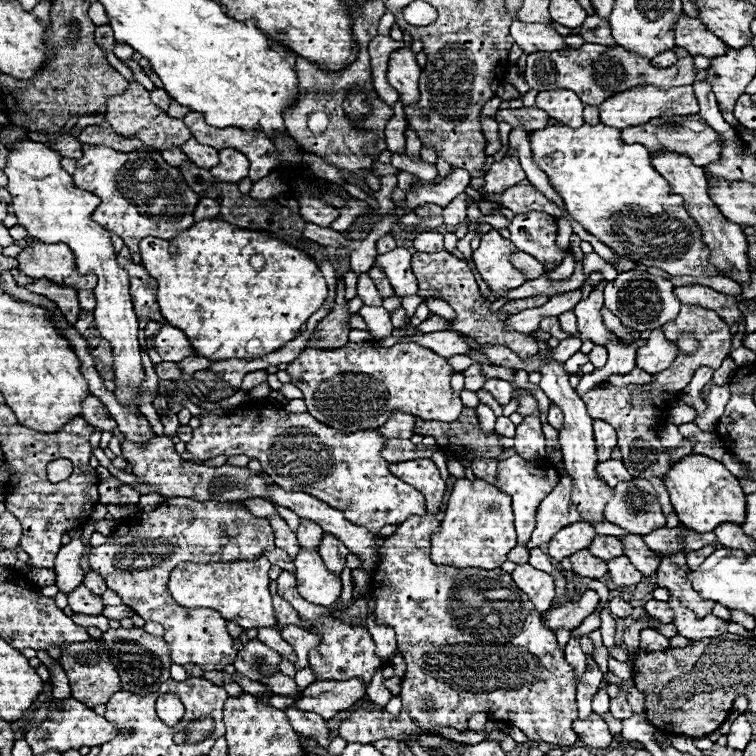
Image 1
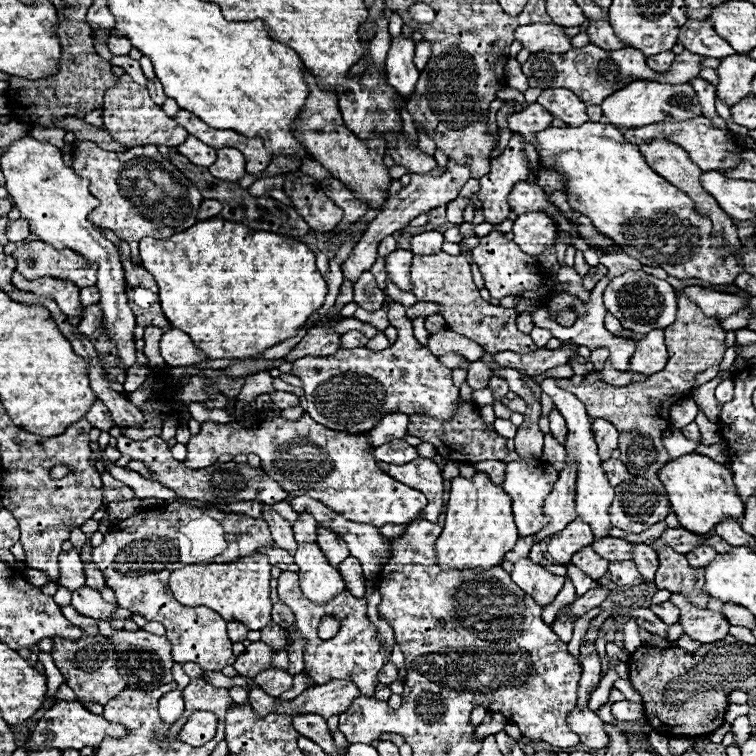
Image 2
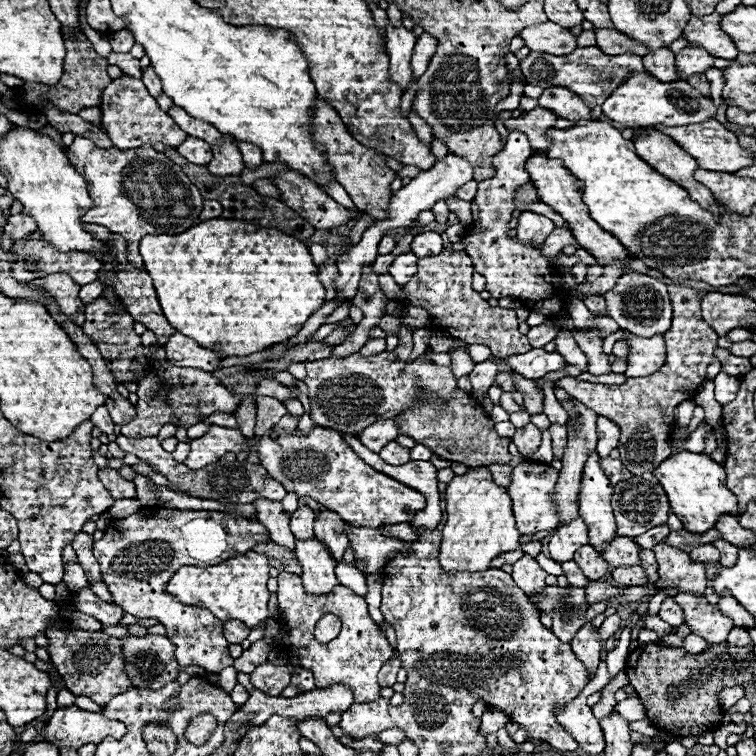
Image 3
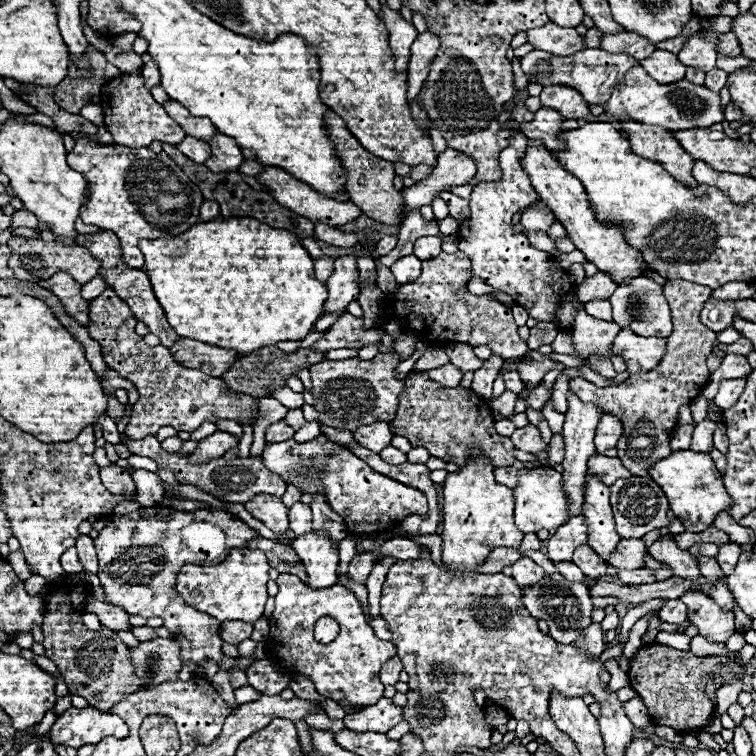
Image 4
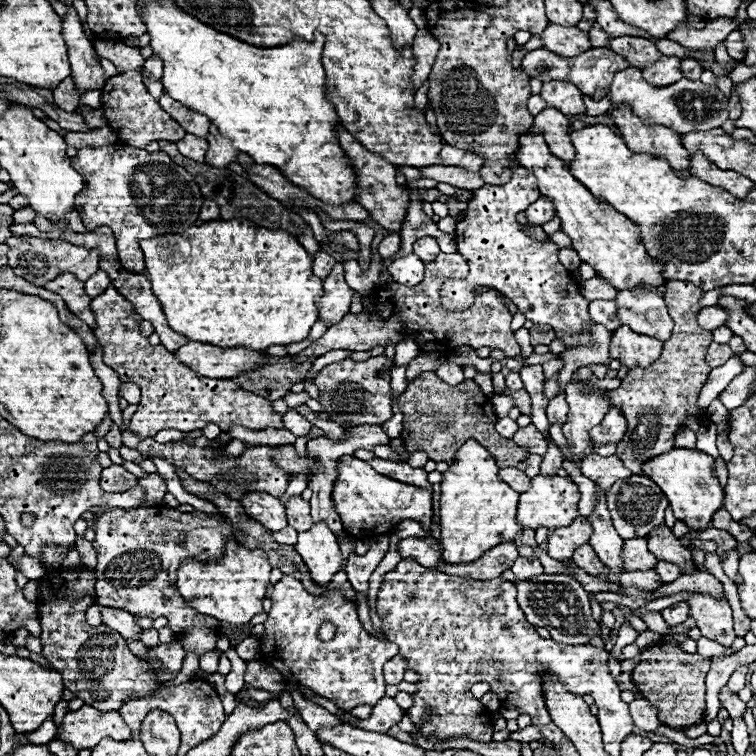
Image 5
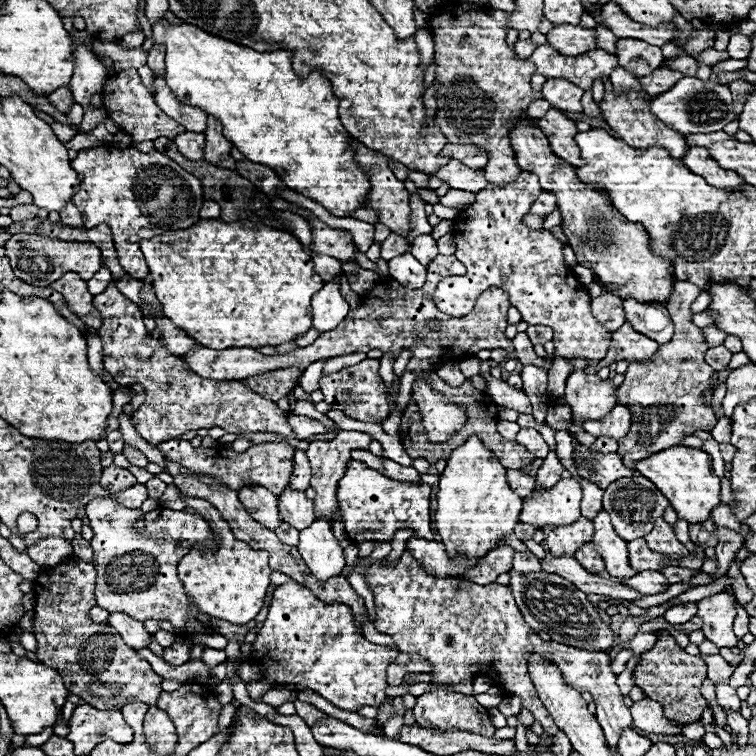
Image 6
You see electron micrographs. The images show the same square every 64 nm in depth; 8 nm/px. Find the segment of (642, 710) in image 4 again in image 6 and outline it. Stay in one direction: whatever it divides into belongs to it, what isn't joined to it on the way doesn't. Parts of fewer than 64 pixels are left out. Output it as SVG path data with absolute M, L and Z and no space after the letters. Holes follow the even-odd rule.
M642 698L630 706L632 718L634 718L634 728L640 728L648 734L680 734L682 726L672 724L670 720L664 720L662 714L662 704L652 702L650 698Z

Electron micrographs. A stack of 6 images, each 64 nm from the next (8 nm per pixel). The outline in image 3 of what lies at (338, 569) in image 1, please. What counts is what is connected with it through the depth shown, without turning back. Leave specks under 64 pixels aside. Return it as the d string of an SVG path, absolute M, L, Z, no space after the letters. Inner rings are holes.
M324 510L316 516L316 524L314 524L314 534L316 538L328 548L328 552L332 554L332 558L336 562L342 560L346 548L348 548L348 538L344 536L344 532L340 532L340 516L336 512Z

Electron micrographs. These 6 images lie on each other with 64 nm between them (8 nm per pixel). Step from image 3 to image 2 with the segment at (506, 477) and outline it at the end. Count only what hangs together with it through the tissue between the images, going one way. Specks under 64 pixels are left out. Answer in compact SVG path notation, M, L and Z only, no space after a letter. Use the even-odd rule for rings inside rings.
M484 460L484 462L476 462L474 468L476 468L476 472L488 474L488 478L490 478L494 484L502 484L502 482L504 482L504 462Z

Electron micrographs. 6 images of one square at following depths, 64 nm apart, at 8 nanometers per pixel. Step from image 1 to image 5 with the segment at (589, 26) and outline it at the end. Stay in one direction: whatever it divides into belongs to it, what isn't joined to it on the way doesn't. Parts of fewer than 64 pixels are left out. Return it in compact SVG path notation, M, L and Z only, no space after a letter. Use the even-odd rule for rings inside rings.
M618 36L612 38L608 48L620 56L626 56L626 60L630 62L630 66L638 66L644 68L648 64L652 64L652 60L660 58L658 48L654 46L654 42L640 38L640 36Z

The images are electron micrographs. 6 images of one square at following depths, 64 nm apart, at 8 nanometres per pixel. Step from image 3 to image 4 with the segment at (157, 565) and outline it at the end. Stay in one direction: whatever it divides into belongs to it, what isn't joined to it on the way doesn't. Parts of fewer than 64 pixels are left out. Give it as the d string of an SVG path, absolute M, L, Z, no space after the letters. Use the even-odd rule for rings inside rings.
M140 508L132 514L110 514L106 528L100 530L100 536L94 540L100 560L98 578L106 590L112 590L114 606L144 618L160 616L170 630L170 638L180 644L182 662L202 664L212 660L220 666L224 658L220 622L184 604L180 596L176 596L174 578L184 564L218 564L225 560L230 548L246 548L254 538L258 538L258 532L228 512Z

